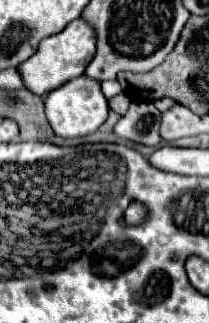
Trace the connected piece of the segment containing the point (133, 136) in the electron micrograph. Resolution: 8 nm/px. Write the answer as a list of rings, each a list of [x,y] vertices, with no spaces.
[[[132,102],[126,116],[122,116],[116,124],[114,132],[124,140],[144,146],[158,146],[162,142],[158,134],[160,118],[162,112],[158,112],[154,102]]]

